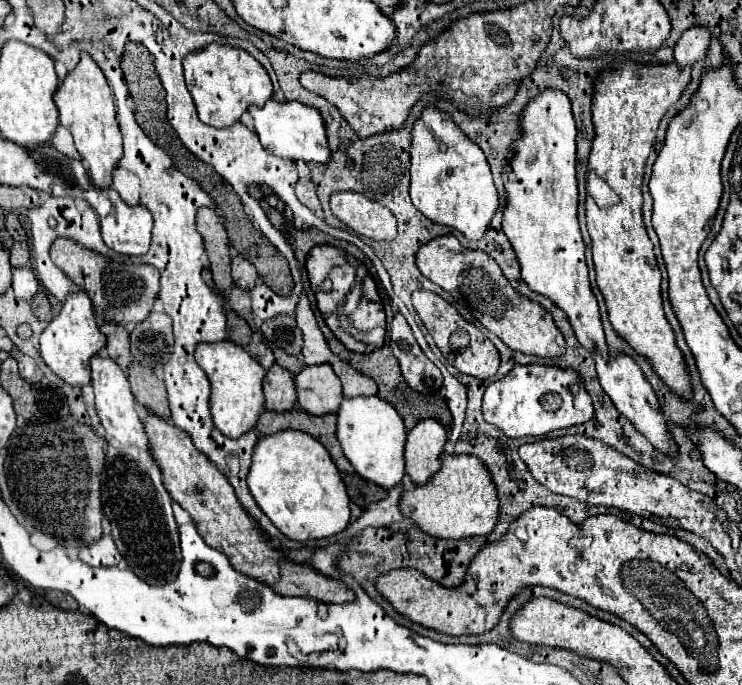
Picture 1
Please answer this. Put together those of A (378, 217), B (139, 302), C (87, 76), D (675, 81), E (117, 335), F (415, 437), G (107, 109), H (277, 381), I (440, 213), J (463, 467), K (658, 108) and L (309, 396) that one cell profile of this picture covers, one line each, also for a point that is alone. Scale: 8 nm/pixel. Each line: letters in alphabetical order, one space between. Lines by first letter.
A
B
C G
D K
E
F
H
I
J
L

